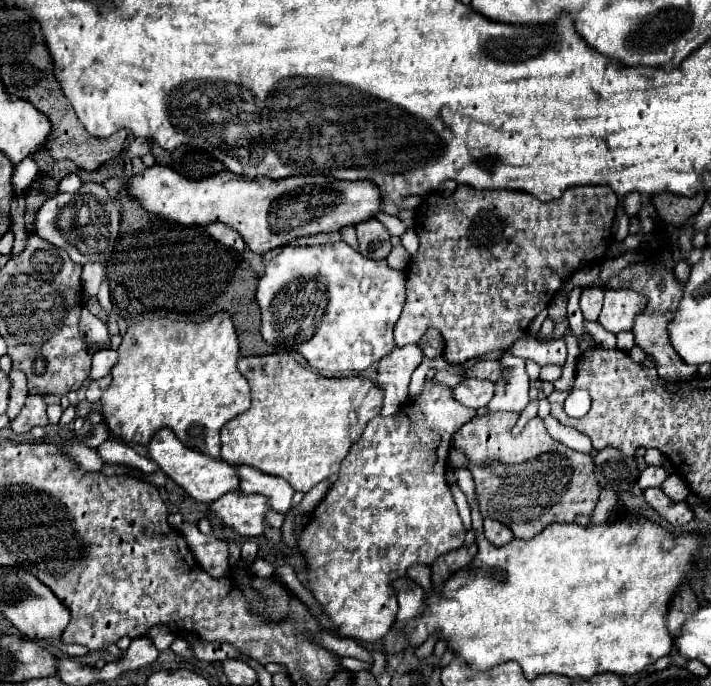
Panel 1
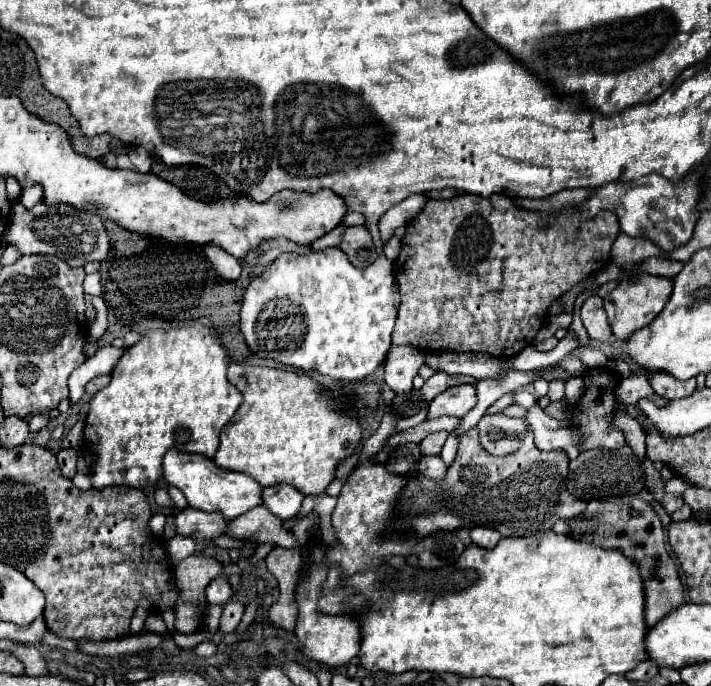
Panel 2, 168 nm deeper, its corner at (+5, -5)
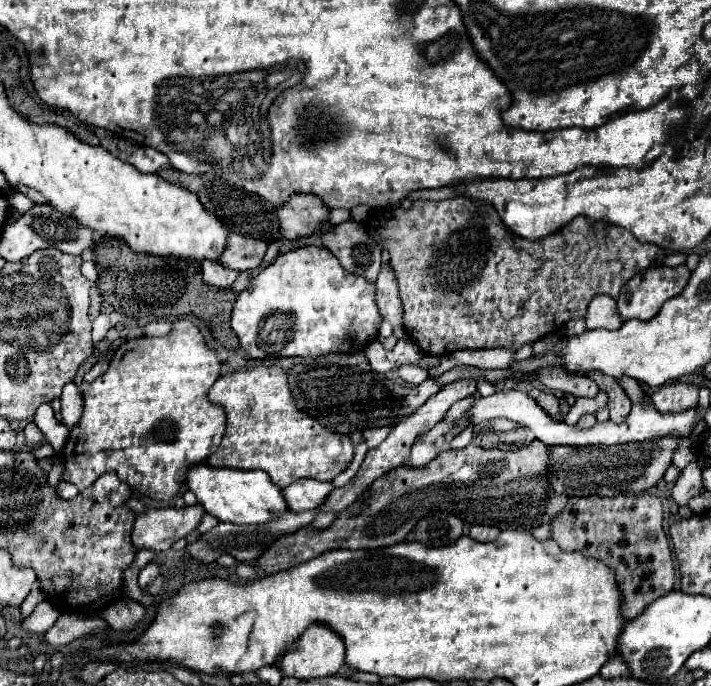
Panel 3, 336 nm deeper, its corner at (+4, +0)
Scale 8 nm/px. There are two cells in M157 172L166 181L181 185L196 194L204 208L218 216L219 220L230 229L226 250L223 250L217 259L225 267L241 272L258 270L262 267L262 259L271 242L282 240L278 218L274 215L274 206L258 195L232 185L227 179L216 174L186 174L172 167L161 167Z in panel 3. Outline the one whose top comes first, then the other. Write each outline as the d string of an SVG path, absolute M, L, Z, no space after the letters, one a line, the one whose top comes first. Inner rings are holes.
M161 167L157 172L166 181L181 185L196 194L204 208L218 216L231 232L249 237L265 238L271 242L282 240L278 218L274 215L274 206L269 201L262 200L258 195L232 185L227 179L216 174L186 174L172 167Z
M231 232L227 236L226 250L223 250L217 261L227 268L241 272L258 270L271 241L265 238L249 237Z

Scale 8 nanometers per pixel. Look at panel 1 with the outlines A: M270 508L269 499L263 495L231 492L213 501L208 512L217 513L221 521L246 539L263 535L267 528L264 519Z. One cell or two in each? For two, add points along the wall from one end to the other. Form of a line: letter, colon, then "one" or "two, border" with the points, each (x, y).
A: one

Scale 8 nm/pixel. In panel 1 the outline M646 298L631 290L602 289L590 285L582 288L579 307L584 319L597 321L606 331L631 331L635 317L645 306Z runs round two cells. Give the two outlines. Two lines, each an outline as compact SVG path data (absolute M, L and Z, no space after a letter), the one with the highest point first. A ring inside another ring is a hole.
M590 285L582 288L582 295L579 298L579 307L584 319L597 321L600 310L602 310L605 290L601 286Z
M605 288L602 310L597 322L610 333L631 331L635 317L645 306L646 298L631 290Z

